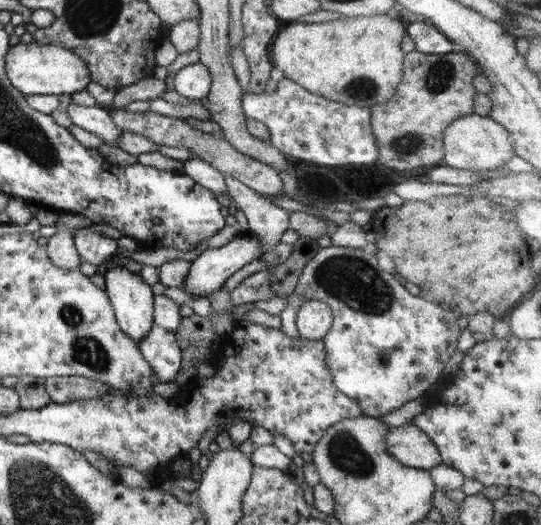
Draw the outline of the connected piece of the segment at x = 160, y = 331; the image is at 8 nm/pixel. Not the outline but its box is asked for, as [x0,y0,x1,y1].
[138,323,182,382]

